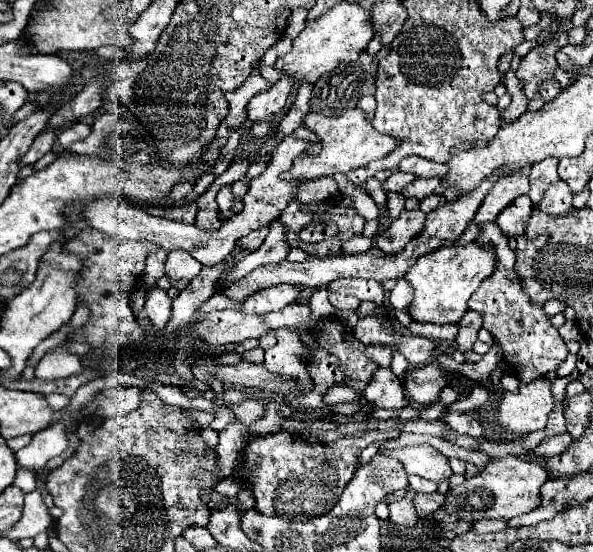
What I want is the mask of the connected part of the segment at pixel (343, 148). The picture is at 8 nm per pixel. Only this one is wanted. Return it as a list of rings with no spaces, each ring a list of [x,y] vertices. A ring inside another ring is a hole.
[[[353,109],[353,111],[345,111],[343,115],[335,115],[335,117],[325,117],[319,113],[307,113],[301,119],[303,127],[309,127],[317,139],[319,139],[319,153],[301,153],[299,157],[295,157],[293,165],[289,171],[281,173],[283,181],[313,181],[319,177],[329,177],[335,173],[349,173],[351,169],[359,169],[365,167],[369,161],[375,159],[383,159],[387,153],[391,153],[391,149],[395,149],[395,139],[381,135],[373,129],[373,125],[365,119],[365,113],[361,109]]]

